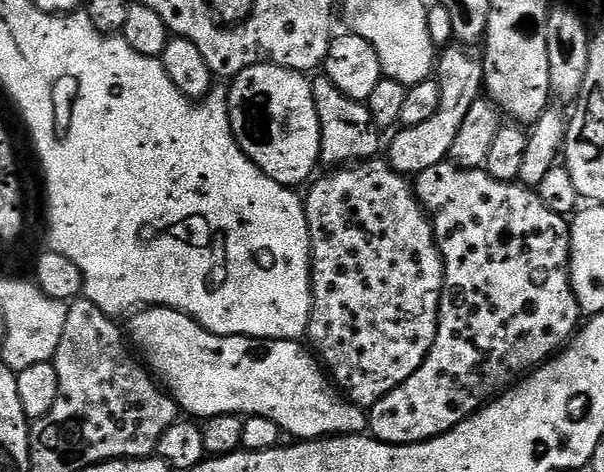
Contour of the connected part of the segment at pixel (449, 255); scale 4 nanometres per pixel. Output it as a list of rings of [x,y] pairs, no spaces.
[[[450,159],[436,163],[436,167],[428,167],[428,171],[417,174],[413,186],[414,192],[418,195],[418,202],[432,218],[434,238],[438,240],[438,249],[441,251],[442,262],[445,263],[445,287],[441,308],[444,312],[444,332],[439,334],[438,347],[429,353],[425,363],[405,383],[393,389],[388,397],[381,397],[369,410],[369,436],[389,445],[415,445],[421,441],[430,441],[454,429],[460,422],[469,420],[471,414],[478,412],[488,400],[557,354],[573,338],[580,325],[578,317],[583,316],[570,282],[570,221],[561,213],[548,211],[548,207],[544,207],[533,188],[513,181],[496,179],[487,173],[485,168],[464,169]]]

